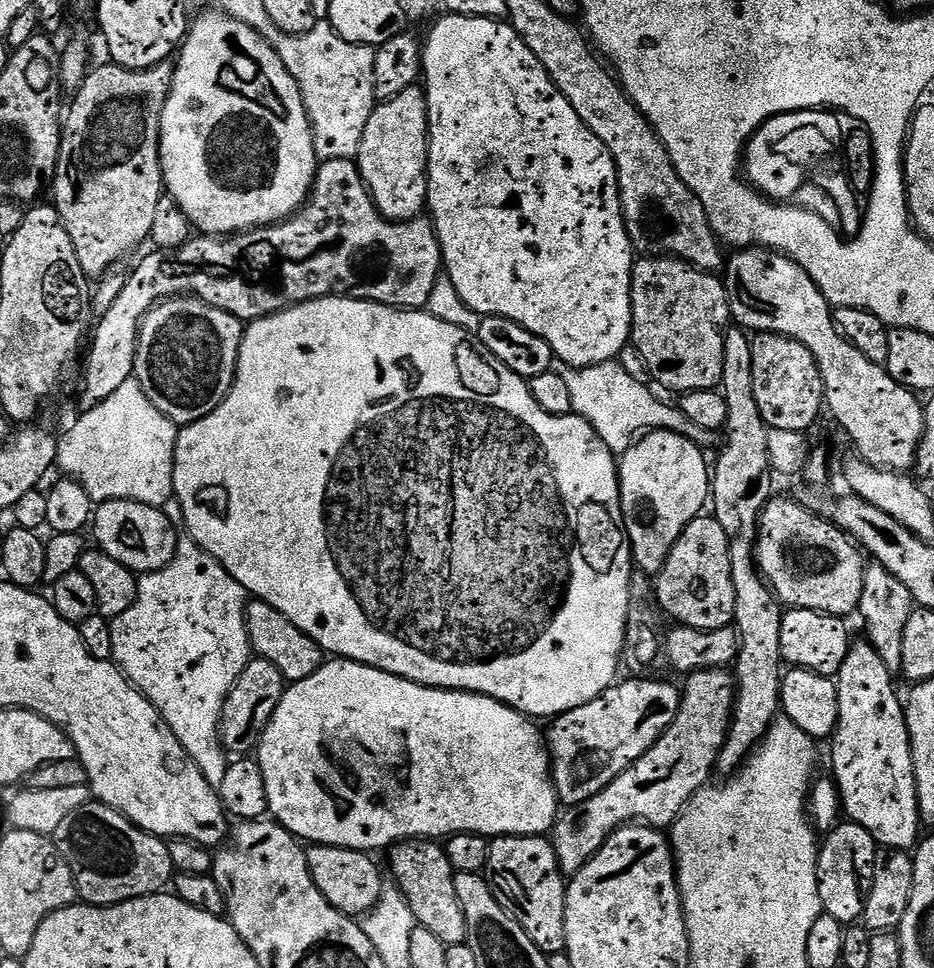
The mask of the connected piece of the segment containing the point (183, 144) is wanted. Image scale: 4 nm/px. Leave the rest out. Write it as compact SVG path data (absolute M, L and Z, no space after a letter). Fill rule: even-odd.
M207 10L200 17L191 21L188 35L185 36L179 49L180 61L175 61L172 69L172 89L166 98L166 106L162 110L160 123L160 165L164 175L164 187L167 195L173 196L186 218L197 233L205 236L230 236L238 232L246 232L250 228L264 228L268 224L278 224L294 215L302 207L312 191L316 180L318 157L314 150L314 138L310 118L306 114L306 106L302 102L302 94L298 90L298 82L282 66L282 58L278 58L275 50L246 22L238 22L232 16L219 10Z

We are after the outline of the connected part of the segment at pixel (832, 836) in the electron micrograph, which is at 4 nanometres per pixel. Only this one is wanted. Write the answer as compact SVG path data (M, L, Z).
M851 822L837 823L836 827L823 837L819 845L818 894L822 898L824 912L838 918L845 926L852 926L864 915L864 900L874 882L874 862L878 845L876 840L862 826Z

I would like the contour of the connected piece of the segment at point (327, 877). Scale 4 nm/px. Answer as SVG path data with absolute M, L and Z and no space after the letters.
M317 844L307 849L308 869L330 906L353 918L363 917L380 900L380 893L386 887L386 881L380 877L380 868L366 852L335 848L329 844Z

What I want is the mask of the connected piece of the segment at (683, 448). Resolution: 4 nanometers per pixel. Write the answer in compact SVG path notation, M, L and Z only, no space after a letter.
M647 431L643 433L635 441L632 447L625 450L624 454L619 457L618 471L620 473L620 505L622 506L622 514L624 515L624 532L628 535L628 545L632 547L632 562L637 569L640 569L648 577L655 578L666 564L666 558L670 554L670 550L674 546L674 542L678 542L678 538L682 534L682 530L686 530L686 526L691 520L696 519L705 511L706 505L710 500L710 460L707 460L705 449L700 445L690 442L683 437L682 434L676 434L661 431Z

